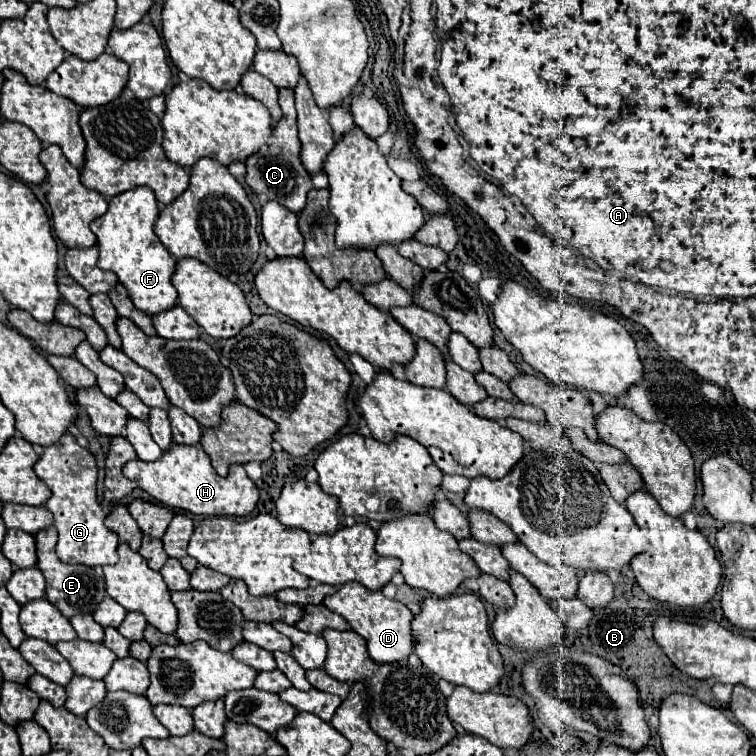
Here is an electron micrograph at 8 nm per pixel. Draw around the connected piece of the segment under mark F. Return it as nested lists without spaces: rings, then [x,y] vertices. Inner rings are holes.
[[[138,187],[124,191],[110,199],[106,215],[92,221],[92,231],[98,237],[100,261],[104,271],[116,273],[120,283],[128,289],[132,303],[146,311],[148,315],[162,313],[176,307],[178,293],[172,285],[172,275],[176,269],[176,259],[166,251],[154,233],[154,223],[158,219],[158,203],[148,187]]]

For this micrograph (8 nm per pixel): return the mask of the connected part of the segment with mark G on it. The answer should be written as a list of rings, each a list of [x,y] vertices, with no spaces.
[[[66,433],[62,439],[50,447],[44,447],[42,457],[34,467],[36,475],[50,487],[52,497],[46,507],[54,515],[54,525],[58,529],[58,545],[56,553],[62,563],[78,563],[86,567],[104,567],[116,563],[118,535],[106,529],[104,519],[106,513],[96,497],[96,461],[94,455],[82,449],[76,439]]]

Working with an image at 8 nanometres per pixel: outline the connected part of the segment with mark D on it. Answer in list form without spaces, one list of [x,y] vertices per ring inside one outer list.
[[[346,583],[338,589],[336,595],[326,597],[324,605],[342,615],[350,629],[354,633],[358,633],[360,637],[366,639],[368,643],[368,655],[372,661],[384,665],[384,663],[398,663],[398,661],[406,661],[412,653],[412,645],[414,645],[414,635],[412,635],[412,613],[406,605],[402,605],[400,601],[392,601],[388,597],[384,597],[380,591],[372,593],[366,587],[362,587],[360,583]]]

